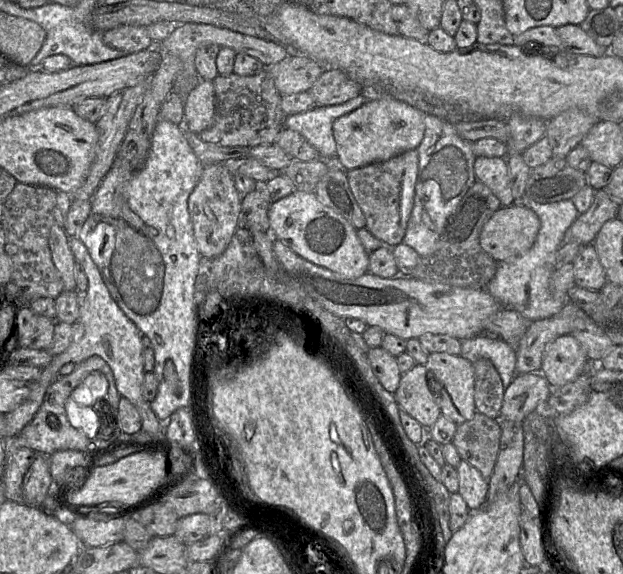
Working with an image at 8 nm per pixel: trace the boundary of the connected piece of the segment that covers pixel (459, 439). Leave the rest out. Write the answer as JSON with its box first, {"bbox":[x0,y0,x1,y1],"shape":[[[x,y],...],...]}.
{"bbox":[451,412,500,483],"shape":[[[476,412],[471,420],[457,425],[451,443],[461,460],[476,468],[488,483],[499,452],[500,439],[500,421]]]}

